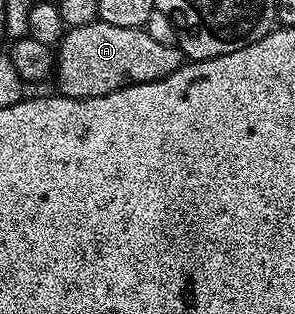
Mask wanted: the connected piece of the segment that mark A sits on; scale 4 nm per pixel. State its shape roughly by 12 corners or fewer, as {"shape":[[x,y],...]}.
{"shape":[[145,28],[69,29],[57,91],[83,100],[156,82],[184,63]]}

